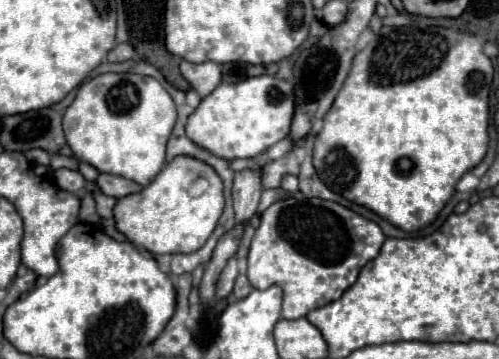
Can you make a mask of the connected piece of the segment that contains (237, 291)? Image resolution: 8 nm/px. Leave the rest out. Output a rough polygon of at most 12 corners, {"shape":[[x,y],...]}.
{"shape":[[239,274],[233,288],[235,298],[245,298],[253,286]]}

